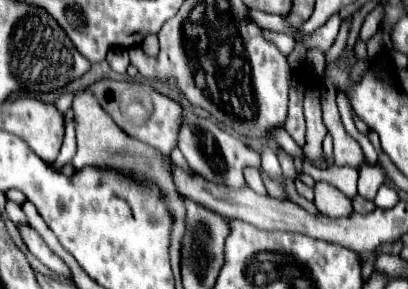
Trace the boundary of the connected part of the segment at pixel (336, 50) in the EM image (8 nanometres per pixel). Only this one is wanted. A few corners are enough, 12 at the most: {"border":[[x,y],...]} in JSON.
{"border":[[352,19],[342,22],[338,36],[325,54],[325,66],[345,48]]}

